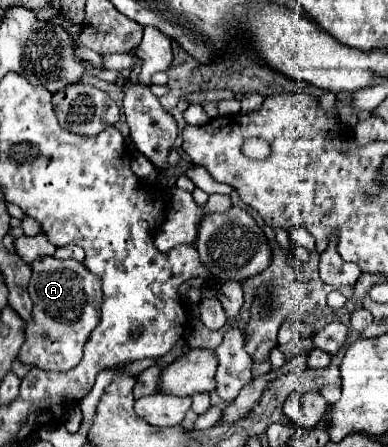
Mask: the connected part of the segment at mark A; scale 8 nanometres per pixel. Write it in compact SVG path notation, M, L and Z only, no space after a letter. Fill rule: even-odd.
M41 257L33 265L29 295L33 299L33 323L25 323L27 339L19 351L19 361L49 369L69 371L83 357L83 345L101 317L101 281L83 263Z

